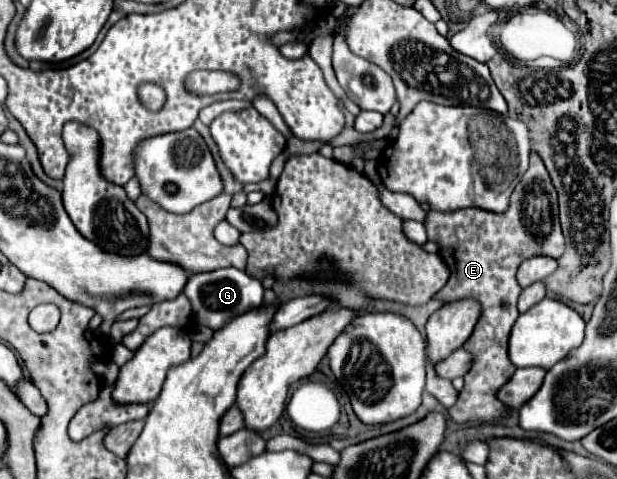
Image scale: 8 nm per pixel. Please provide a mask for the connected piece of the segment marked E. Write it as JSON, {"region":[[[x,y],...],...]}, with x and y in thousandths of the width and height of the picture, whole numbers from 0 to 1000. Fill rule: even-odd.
{"region":[[[861,315],[857,353],[835,390],[822,441],[815,441],[812,449],[773,432],[721,445],[695,441],[686,470],[692,478],[692,499],[712,511],[712,532],[731,562],[724,595],[702,624],[715,633],[770,624],[780,637],[780,662],[770,678],[770,695],[763,695],[763,704],[750,720],[754,733],[763,737],[767,762],[750,787],[754,808],[747,812],[741,841],[728,854],[728,871],[741,883],[754,883],[763,875],[799,879],[818,862],[818,846],[809,841],[802,820],[812,804],[825,795],[825,787],[835,775],[831,758],[822,745],[822,712],[825,691],[841,658],[838,620],[844,612],[844,599],[835,599],[838,557],[851,541],[870,532],[893,532],[896,541],[906,541],[909,528],[916,524],[903,441],[903,399],[893,382],[880,332],[867,315]],[[880,524],[909,524],[909,528],[880,528]]]}

